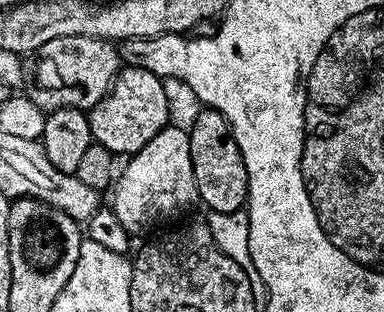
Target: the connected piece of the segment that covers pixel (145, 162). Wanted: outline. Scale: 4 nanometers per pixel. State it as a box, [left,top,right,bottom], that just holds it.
[112,127,198,234]

